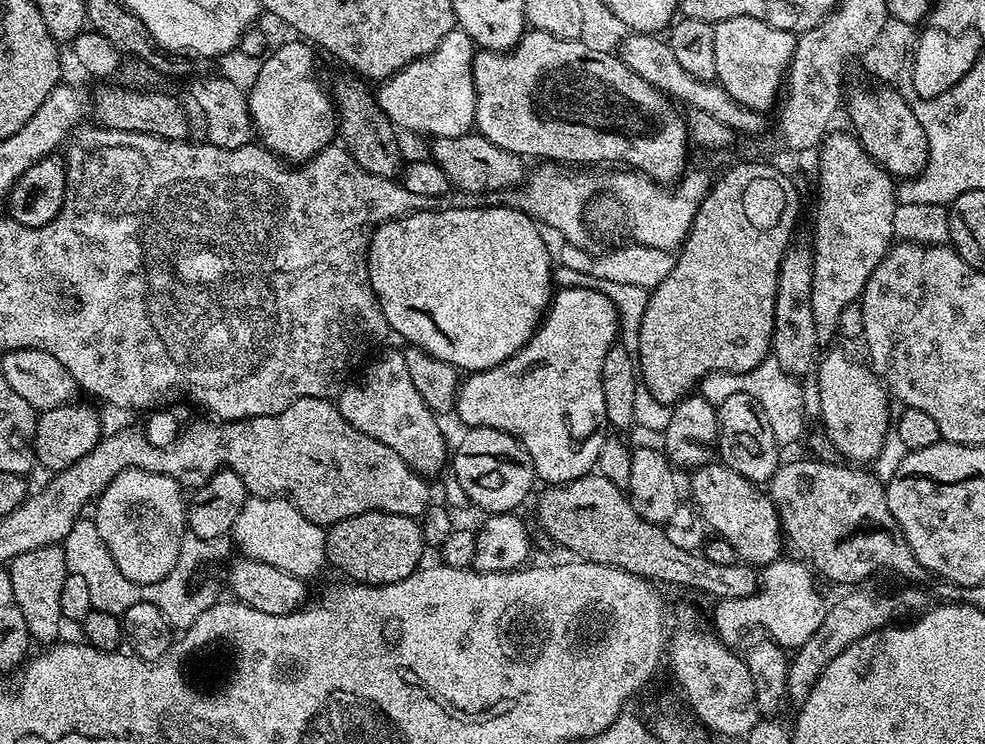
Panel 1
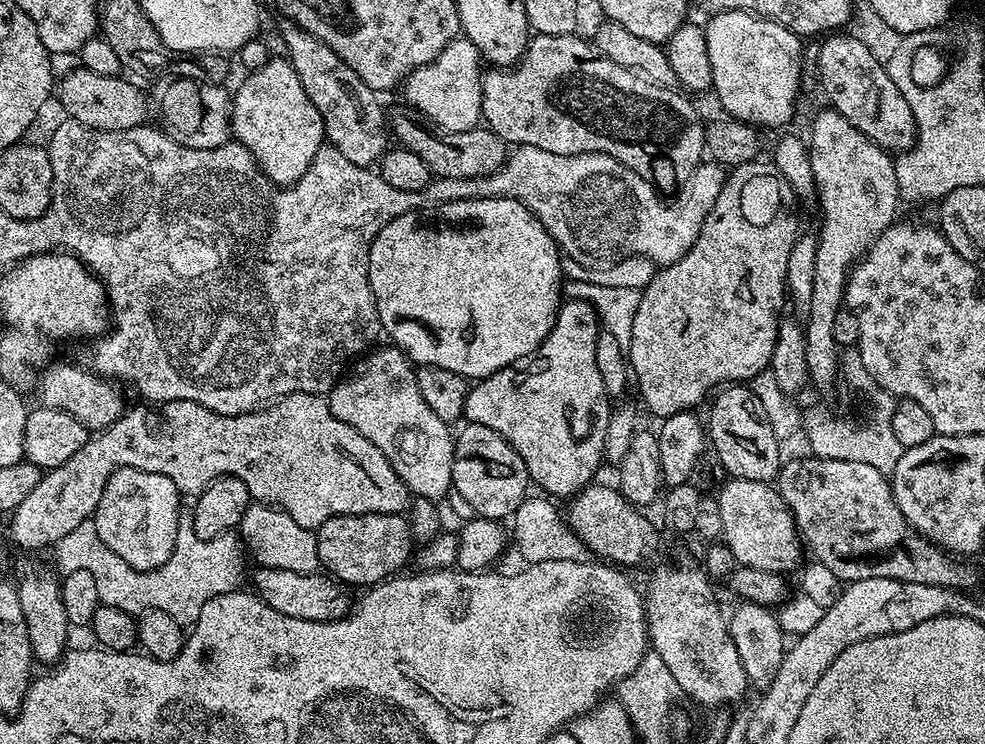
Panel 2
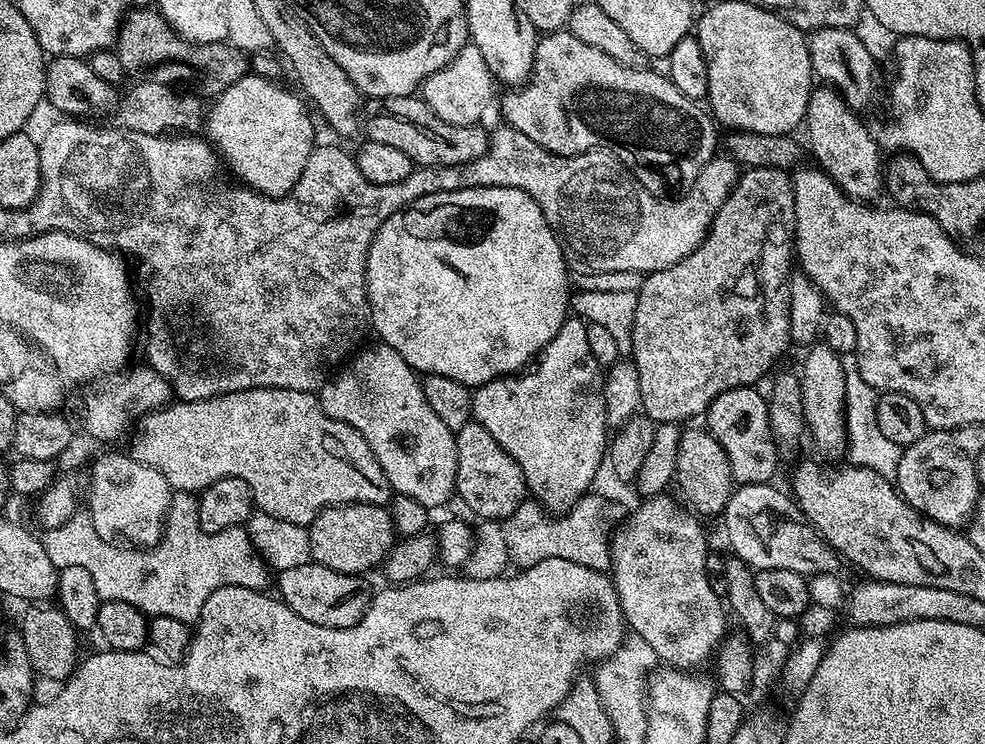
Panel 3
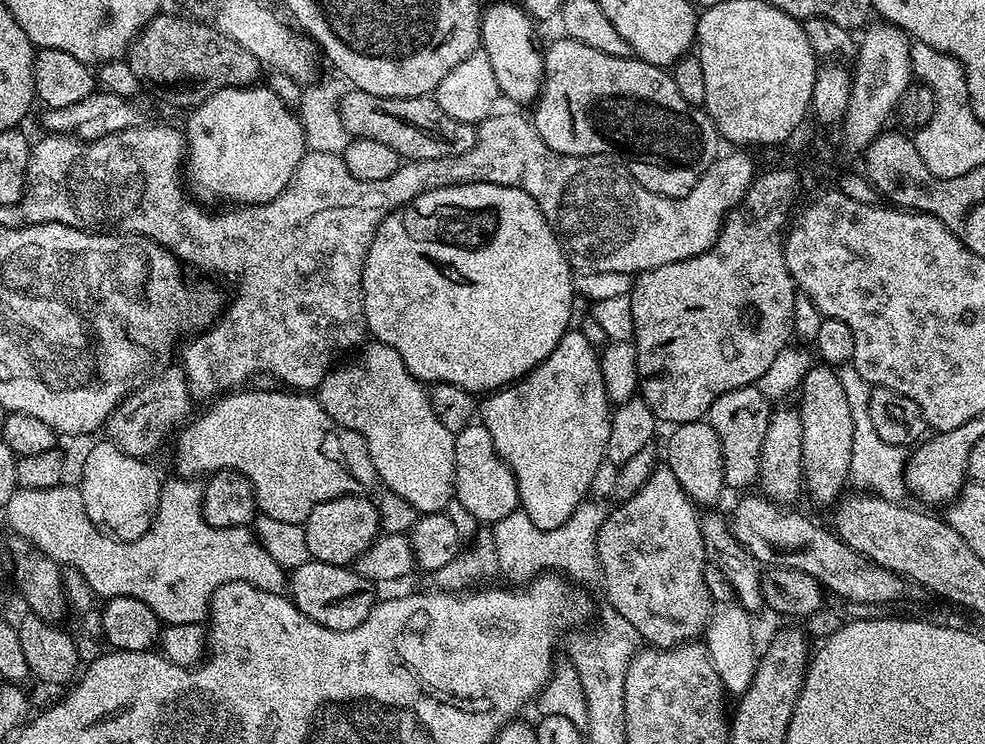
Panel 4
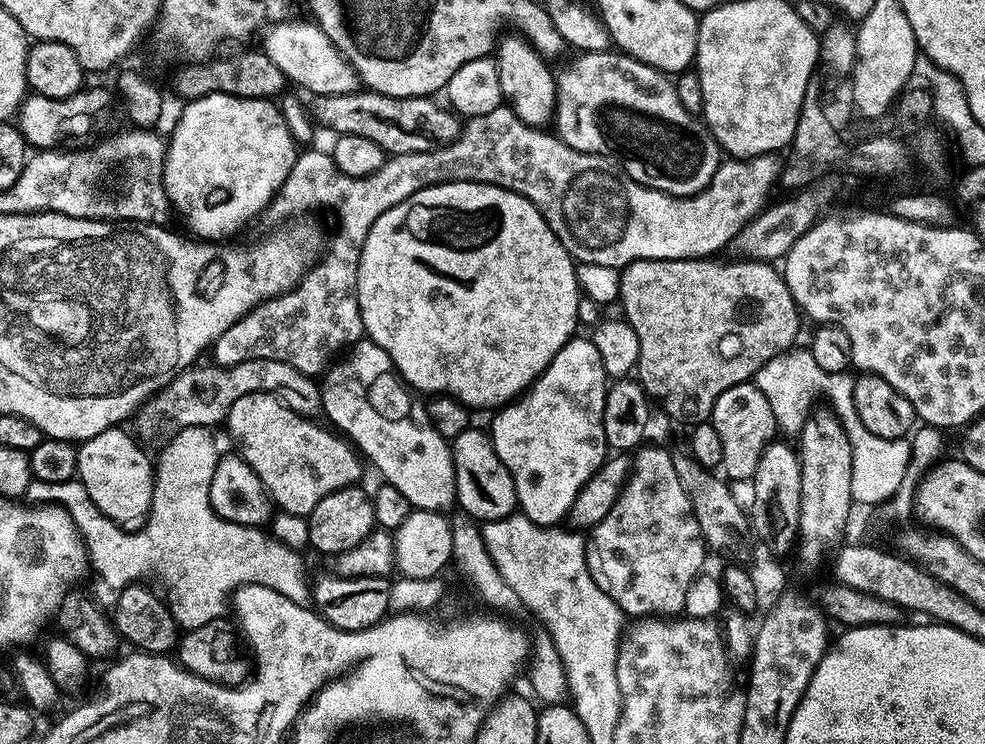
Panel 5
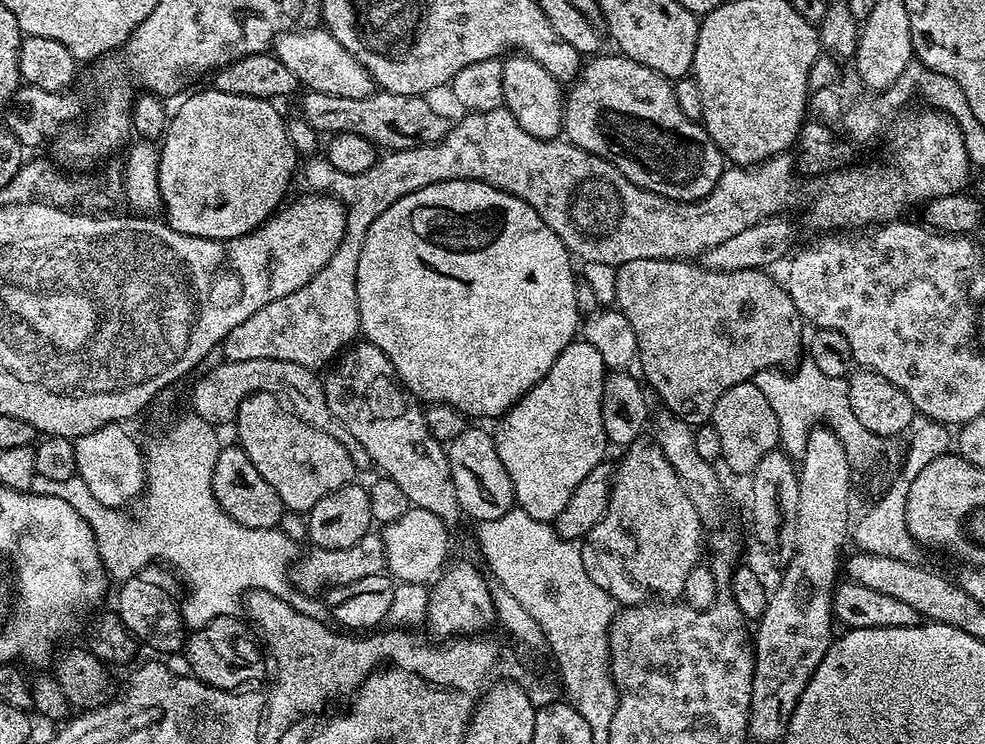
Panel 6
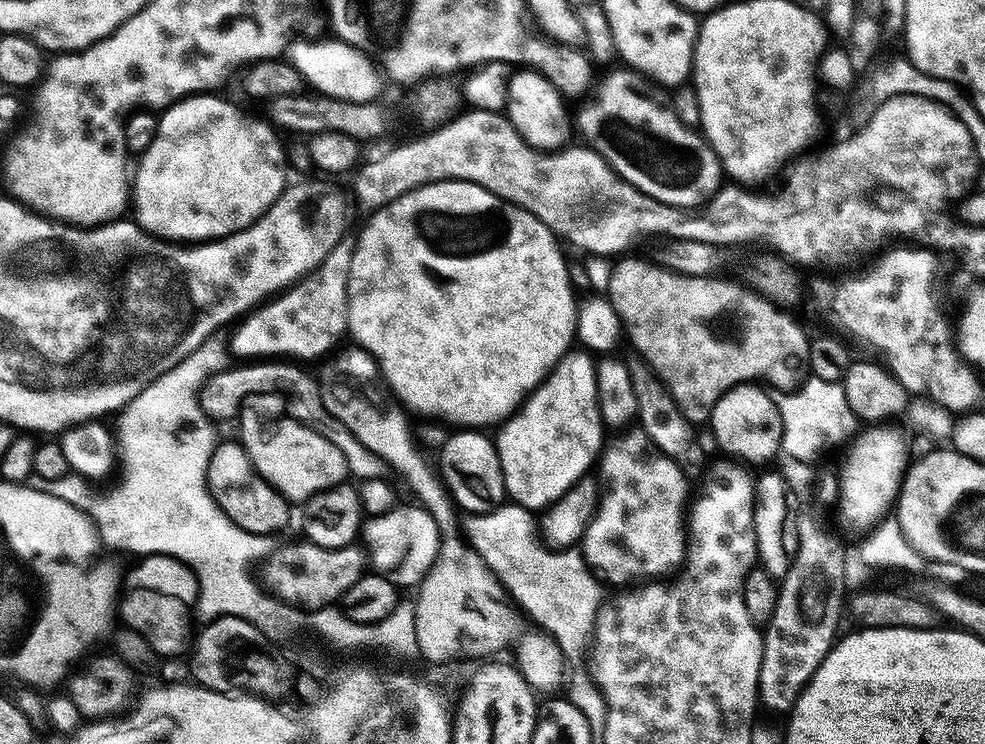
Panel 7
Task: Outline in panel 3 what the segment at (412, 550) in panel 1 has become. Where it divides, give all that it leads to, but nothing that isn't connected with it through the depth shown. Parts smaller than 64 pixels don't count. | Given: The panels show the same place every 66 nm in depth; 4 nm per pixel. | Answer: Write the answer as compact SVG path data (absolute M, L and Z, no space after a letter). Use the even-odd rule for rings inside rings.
M339 504L324 508L307 529L315 563L355 576L364 576L371 568L379 569L398 539L391 511L379 504Z

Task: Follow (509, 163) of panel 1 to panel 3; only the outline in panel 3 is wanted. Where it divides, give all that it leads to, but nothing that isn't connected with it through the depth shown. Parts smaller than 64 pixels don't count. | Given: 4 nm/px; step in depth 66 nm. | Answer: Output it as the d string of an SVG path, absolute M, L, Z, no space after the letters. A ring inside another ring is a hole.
M416 94L369 99L362 108L362 128L367 139L394 146L408 155L413 165L426 168L463 166L474 162L474 158L482 158L488 149L490 135L484 126L454 126L442 122L442 118L438 118L438 114L434 114L434 110L430 110L430 106Z

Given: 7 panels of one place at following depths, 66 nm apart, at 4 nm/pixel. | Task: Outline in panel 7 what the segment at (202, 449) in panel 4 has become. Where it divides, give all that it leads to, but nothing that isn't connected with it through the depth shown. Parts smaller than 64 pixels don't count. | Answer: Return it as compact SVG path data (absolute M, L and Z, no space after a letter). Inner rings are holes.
M247 410L239 413L239 420L239 443L247 449L248 457L260 476L275 485L289 502L306 502L311 496L317 496L328 488L335 488L349 479L346 458L342 458L342 450L338 450L334 442L323 436L318 444L308 444L304 448L304 424L299 420L285 418L277 424L268 425Z

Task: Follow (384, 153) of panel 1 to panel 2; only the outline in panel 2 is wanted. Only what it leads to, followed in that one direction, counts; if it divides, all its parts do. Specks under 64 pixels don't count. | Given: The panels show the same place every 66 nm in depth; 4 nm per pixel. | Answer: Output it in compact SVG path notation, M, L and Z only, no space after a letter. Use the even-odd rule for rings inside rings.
M288 22L284 28L284 48L286 59L306 90L306 98L314 102L318 114L322 114L324 135L327 143L343 154L354 166L372 168L390 148L390 128L386 123L386 112L380 109L381 97L330 46L323 44L317 36L311 36L297 24Z

